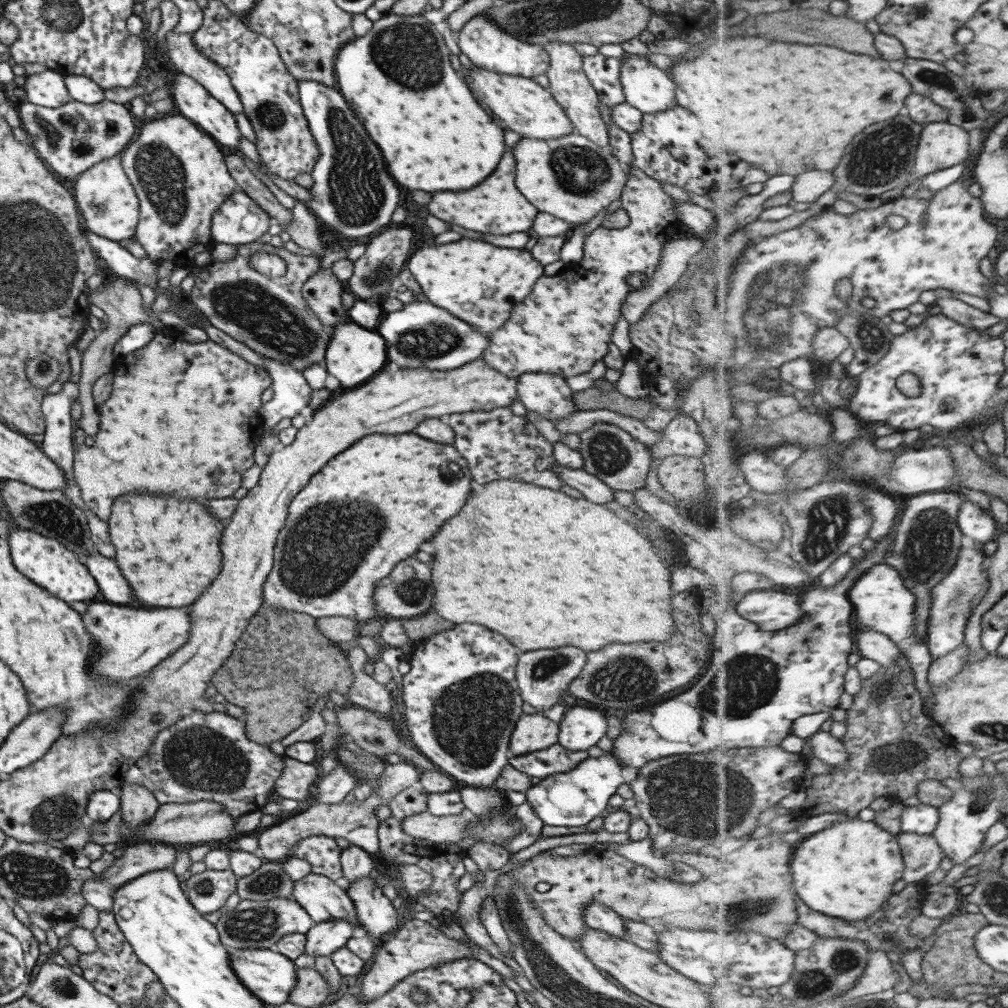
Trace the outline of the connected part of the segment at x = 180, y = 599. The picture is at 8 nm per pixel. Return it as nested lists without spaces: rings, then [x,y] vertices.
[[[118,496],[112,504],[108,518],[108,530],[116,558],[124,578],[136,592],[136,600],[144,606],[156,608],[179,608],[192,605],[212,584],[222,568],[220,539],[225,522],[218,520],[206,506],[192,500],[174,500],[170,496]]]

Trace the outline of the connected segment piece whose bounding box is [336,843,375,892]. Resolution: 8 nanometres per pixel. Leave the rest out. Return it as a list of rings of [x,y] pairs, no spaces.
[[[352,843],[349,844],[348,848],[341,849],[341,867],[343,877],[338,879],[336,883],[346,892],[355,880],[370,876],[375,868],[370,853]]]

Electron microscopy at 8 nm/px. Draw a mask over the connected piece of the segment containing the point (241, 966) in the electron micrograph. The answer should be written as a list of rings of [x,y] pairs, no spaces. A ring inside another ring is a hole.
[[[264,948],[231,949],[229,954],[230,964],[232,964],[236,977],[252,995],[258,997],[264,1003],[274,1006],[280,1006],[288,1002],[290,992],[298,984],[297,970],[295,970],[296,966],[292,959]]]

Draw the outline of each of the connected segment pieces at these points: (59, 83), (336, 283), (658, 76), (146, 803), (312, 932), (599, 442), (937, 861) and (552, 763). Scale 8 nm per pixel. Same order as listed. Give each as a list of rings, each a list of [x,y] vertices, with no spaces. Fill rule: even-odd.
[[[48,69],[38,74],[26,75],[21,84],[28,96],[28,102],[45,106],[46,108],[58,108],[72,100],[64,75]]]
[[[321,268],[303,286],[302,293],[309,309],[329,330],[334,328],[336,322],[347,319],[341,299],[344,283],[336,278],[331,268]]]
[[[626,56],[620,67],[620,82],[625,101],[643,114],[656,114],[677,104],[674,94],[676,84],[671,79],[669,72],[650,63],[646,57]]]
[[[122,780],[113,790],[121,800],[122,822],[130,828],[141,827],[147,823],[158,810],[159,802],[144,785],[127,783]]]
[[[342,919],[315,923],[305,934],[305,954],[311,957],[330,957],[336,950],[343,948],[350,937],[357,935],[356,926]]]
[[[598,421],[590,428],[579,432],[580,447],[584,464],[582,469],[602,480],[610,489],[632,492],[646,485],[652,464],[648,446],[634,438],[626,429]]]
[[[902,832],[899,840],[905,851],[904,879],[907,884],[919,883],[928,874],[936,872],[947,854],[934,834]]]
[[[554,744],[550,748],[526,753],[525,755],[510,755],[508,762],[528,776],[537,776],[545,779],[553,774],[564,773],[576,768],[583,760],[588,758],[588,751],[574,752],[564,750],[560,744]]]

